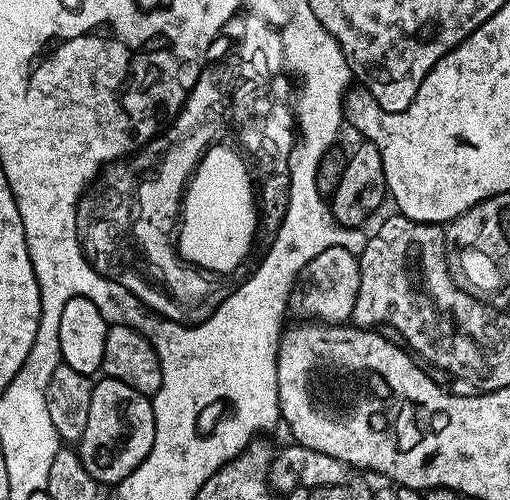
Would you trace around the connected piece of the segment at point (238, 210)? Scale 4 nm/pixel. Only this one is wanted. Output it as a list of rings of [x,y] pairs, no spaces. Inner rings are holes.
[[[223,149],[207,151],[193,166],[193,171],[188,171],[181,181],[179,209],[181,213],[177,213],[175,229],[175,261],[189,271],[213,275],[217,285],[213,305],[217,305],[219,295],[223,295],[223,305],[234,306],[236,302],[231,297],[231,267],[247,249],[253,229],[251,197],[239,159]]]

